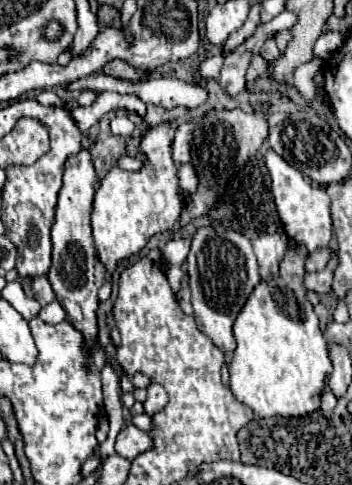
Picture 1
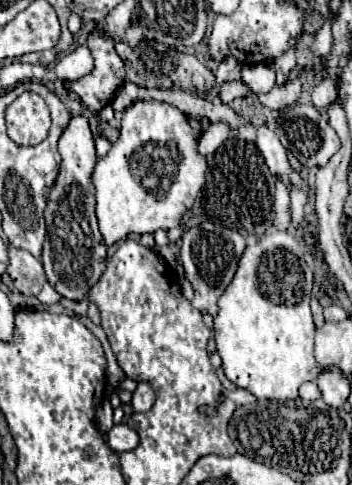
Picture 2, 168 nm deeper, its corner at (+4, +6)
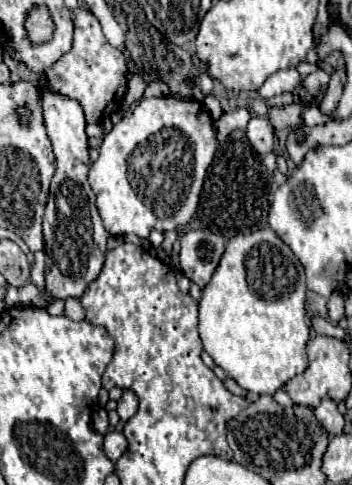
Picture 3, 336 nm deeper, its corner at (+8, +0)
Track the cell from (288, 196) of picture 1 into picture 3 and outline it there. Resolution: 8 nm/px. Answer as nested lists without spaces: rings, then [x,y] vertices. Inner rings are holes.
[[[252,116],[246,128],[246,136],[250,140],[250,144],[254,146],[254,150],[258,154],[266,154],[272,150],[274,144],[274,128],[270,124],[268,118],[264,116]]]

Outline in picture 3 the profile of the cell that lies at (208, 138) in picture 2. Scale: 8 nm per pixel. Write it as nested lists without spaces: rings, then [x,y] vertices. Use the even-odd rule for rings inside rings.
[[[236,108],[236,110],[230,110],[230,112],[224,112],[220,120],[216,120],[214,128],[216,128],[216,134],[218,134],[218,140],[222,142],[232,130],[246,130],[246,124],[250,120],[250,110],[248,108]]]

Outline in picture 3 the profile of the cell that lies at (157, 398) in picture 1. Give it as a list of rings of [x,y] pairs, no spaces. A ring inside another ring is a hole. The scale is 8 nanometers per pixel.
[[[124,390],[122,398],[118,400],[118,408],[116,408],[120,420],[122,422],[130,420],[136,414],[136,410],[138,410],[138,398],[136,398],[136,394],[132,390]]]

